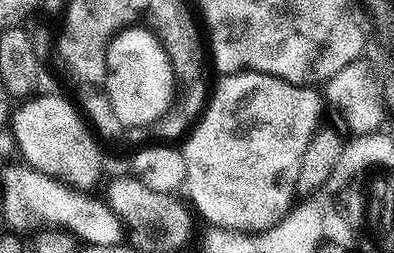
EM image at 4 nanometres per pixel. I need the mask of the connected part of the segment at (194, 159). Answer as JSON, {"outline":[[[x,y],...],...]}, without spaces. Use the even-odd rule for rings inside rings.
{"outline":[[[243,71],[240,73],[227,73],[221,78],[222,82],[218,86],[213,86],[212,92],[205,105],[205,110],[198,117],[196,124],[193,126],[192,132],[185,138],[182,146],[182,154],[184,155],[184,163],[186,164],[186,184],[184,193],[190,196],[189,204],[196,210],[200,216],[210,225],[219,225],[222,229],[235,229],[241,233],[260,233],[271,228],[274,224],[280,223],[289,212],[292,205],[296,201],[297,179],[300,175],[300,163],[304,157],[304,153],[308,149],[310,140],[320,129],[318,120],[322,117],[322,107],[324,108],[324,97],[317,88],[308,85],[293,85],[279,77],[273,77],[267,73],[256,73],[253,71]]]}

